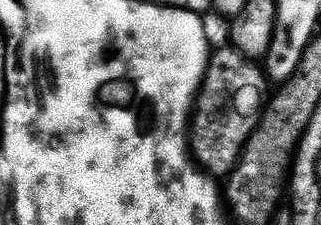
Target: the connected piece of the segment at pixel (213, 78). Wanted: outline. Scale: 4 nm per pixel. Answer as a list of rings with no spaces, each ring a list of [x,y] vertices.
[[[224,46],[224,50],[210,55],[189,123],[189,149],[196,163],[219,180],[226,179],[238,166],[239,157],[249,136],[253,136],[265,105],[264,71],[260,67],[258,70],[255,67],[258,65],[237,52],[234,46]]]

